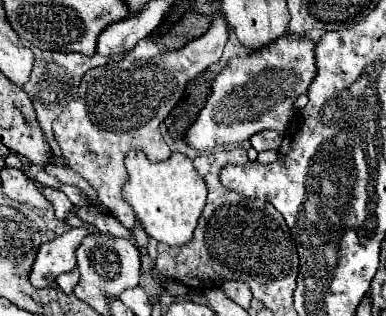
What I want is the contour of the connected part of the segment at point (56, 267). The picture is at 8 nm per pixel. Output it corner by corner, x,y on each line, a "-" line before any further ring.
84,226
71,228
67,234
41,244
37,260
29,274
31,284
35,288
49,288
51,282
57,280
57,276
73,270
77,264
75,250
89,234
89,230

